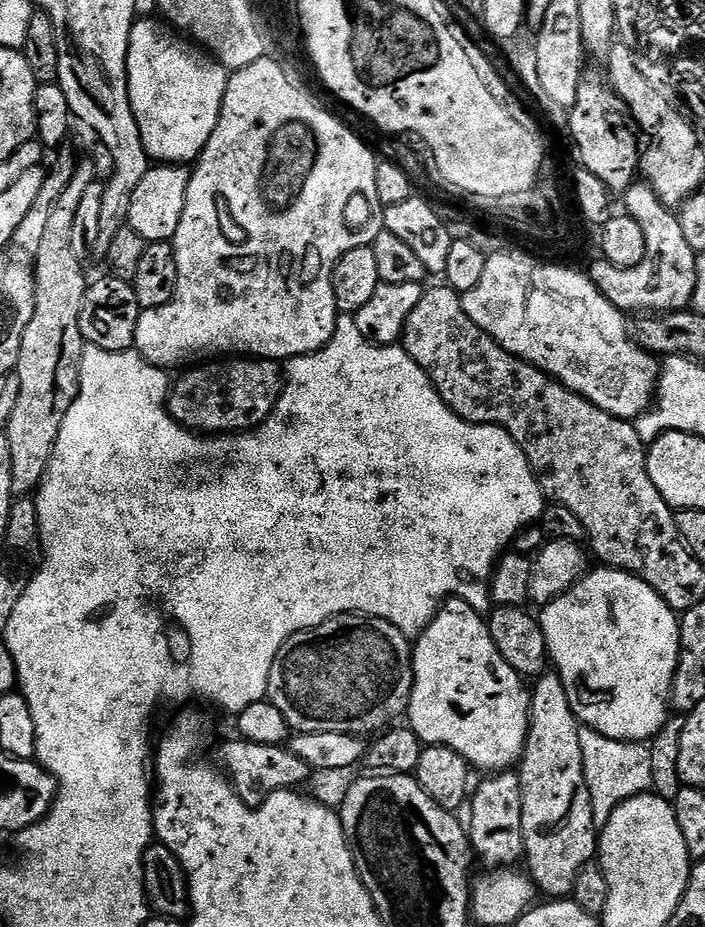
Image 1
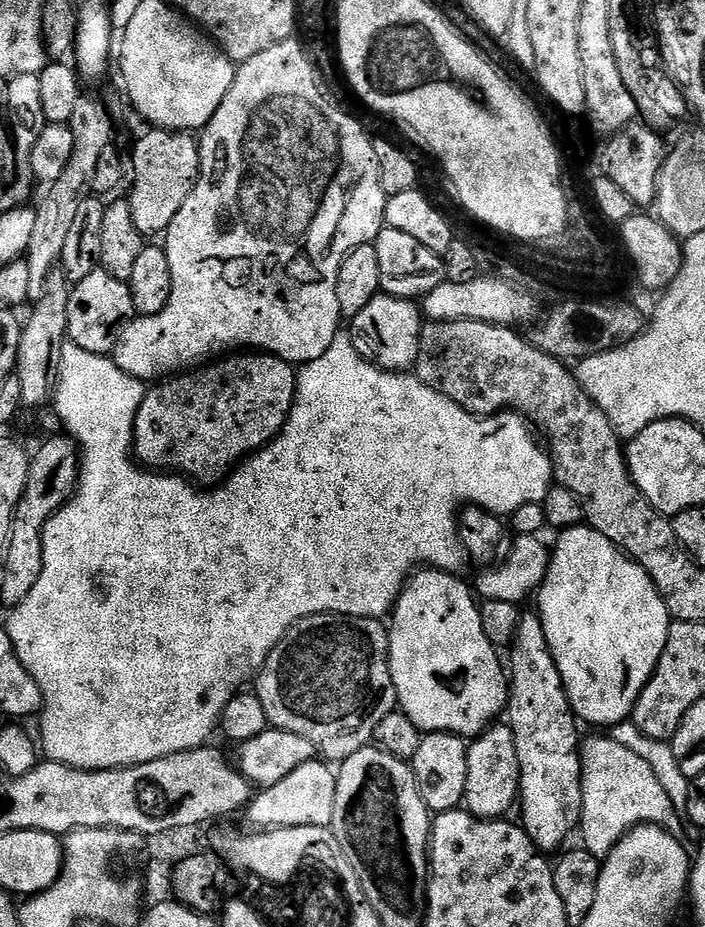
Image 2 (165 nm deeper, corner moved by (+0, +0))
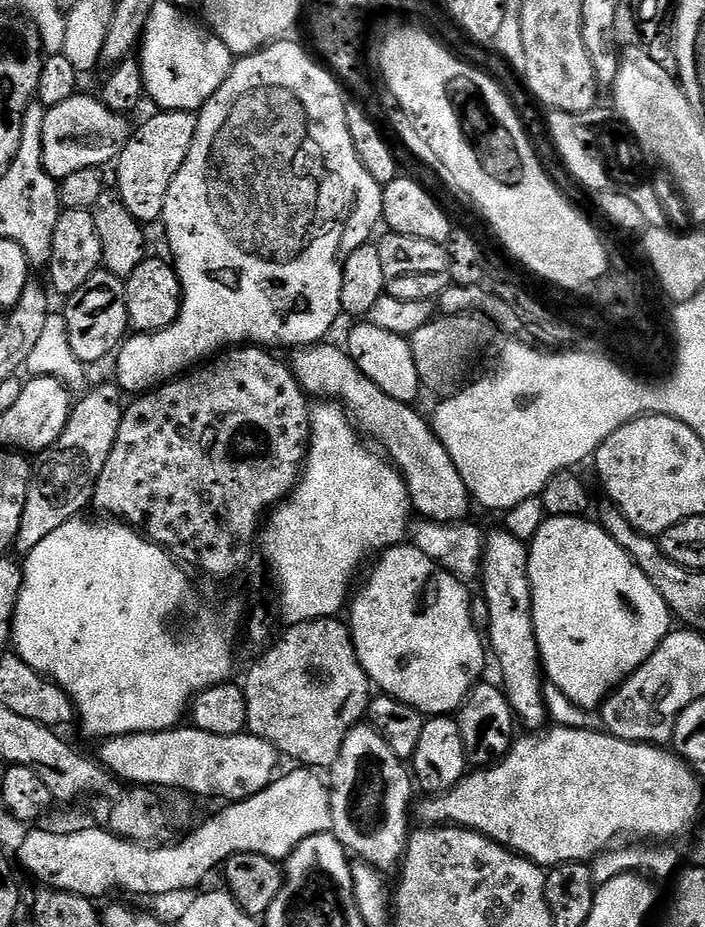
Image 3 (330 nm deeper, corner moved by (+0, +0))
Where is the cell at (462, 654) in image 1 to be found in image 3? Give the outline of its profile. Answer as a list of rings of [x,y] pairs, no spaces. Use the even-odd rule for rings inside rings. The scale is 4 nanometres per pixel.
[[[408,542],[397,544],[396,547],[379,553],[375,564],[376,569],[369,574],[368,581],[364,584],[364,589],[362,589],[360,593],[357,591],[355,595],[351,597],[350,611],[346,616],[347,623],[352,629],[354,650],[358,654],[358,662],[362,666],[362,670],[366,670],[369,681],[371,681],[383,695],[392,696],[396,700],[406,702],[406,706],[414,706],[418,711],[424,713],[425,717],[452,716],[453,714],[459,713],[460,709],[464,707],[464,702],[468,699],[468,695],[472,692],[472,689],[481,683],[483,676],[480,675],[484,672],[484,652],[486,656],[485,637],[476,629],[474,622],[470,618],[470,592],[464,589],[467,588],[465,581],[449,574],[442,566],[438,566],[433,560],[426,558],[426,554],[422,550],[418,550]]]

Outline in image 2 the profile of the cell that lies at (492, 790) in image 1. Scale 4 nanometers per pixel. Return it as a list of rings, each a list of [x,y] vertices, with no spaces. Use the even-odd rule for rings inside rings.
[[[493,723],[468,745],[463,807],[480,820],[498,820],[509,815],[508,811],[514,808],[519,795],[520,767],[514,734],[507,723]]]

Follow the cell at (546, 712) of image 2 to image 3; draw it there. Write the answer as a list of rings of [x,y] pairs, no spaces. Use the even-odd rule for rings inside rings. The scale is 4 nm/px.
[[[503,530],[492,533],[489,531],[484,537],[484,558],[480,566],[478,584],[484,587],[482,595],[486,606],[490,606],[490,622],[486,636],[490,641],[491,655],[493,652],[497,662],[500,663],[500,676],[504,679],[502,687],[512,707],[512,715],[519,723],[521,720],[528,727],[525,729],[540,730],[545,727],[548,720],[548,707],[544,705],[546,680],[542,675],[540,651],[532,617],[532,587],[528,577],[528,550],[529,545],[523,540],[514,538],[514,534]]]

